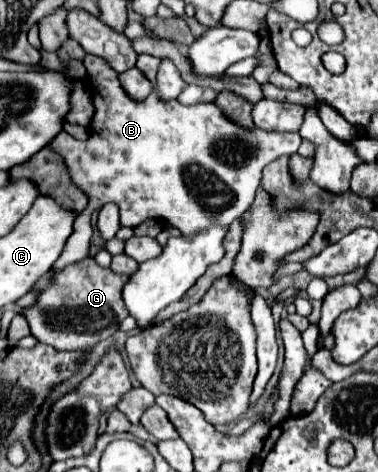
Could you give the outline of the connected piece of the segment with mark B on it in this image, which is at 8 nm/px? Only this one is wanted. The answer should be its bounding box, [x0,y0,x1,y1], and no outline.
[49,54,301,272]

